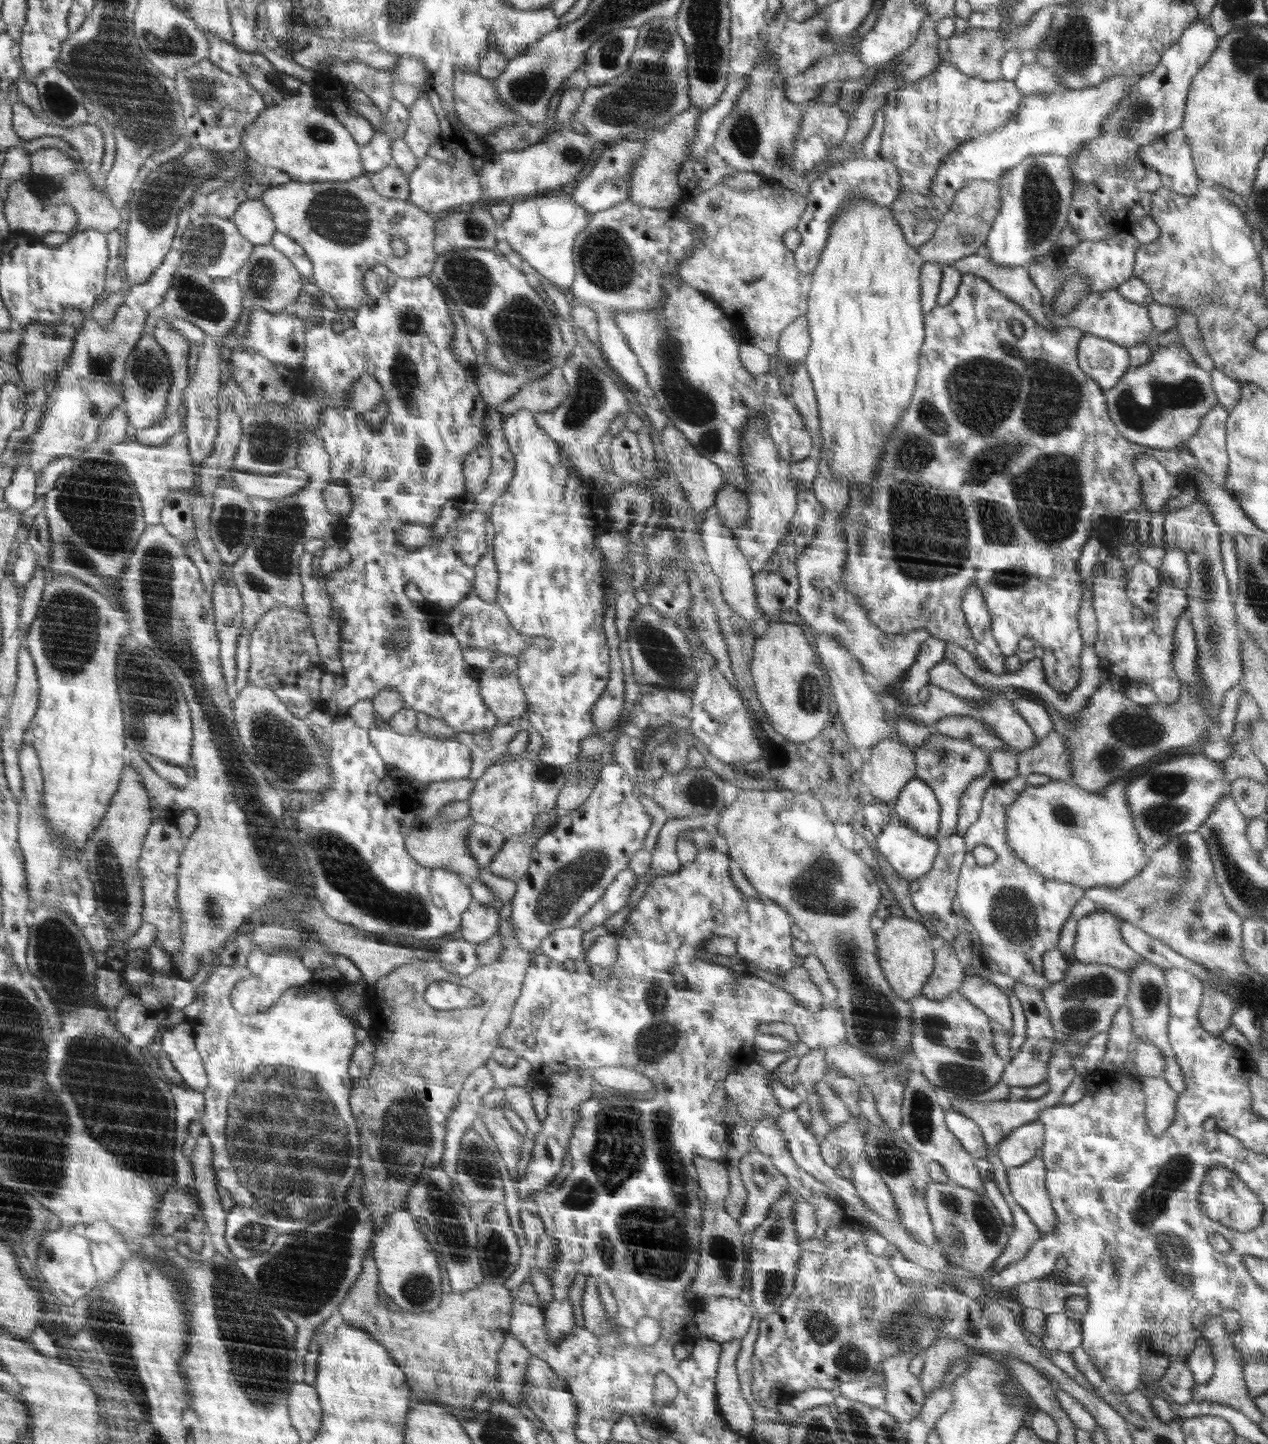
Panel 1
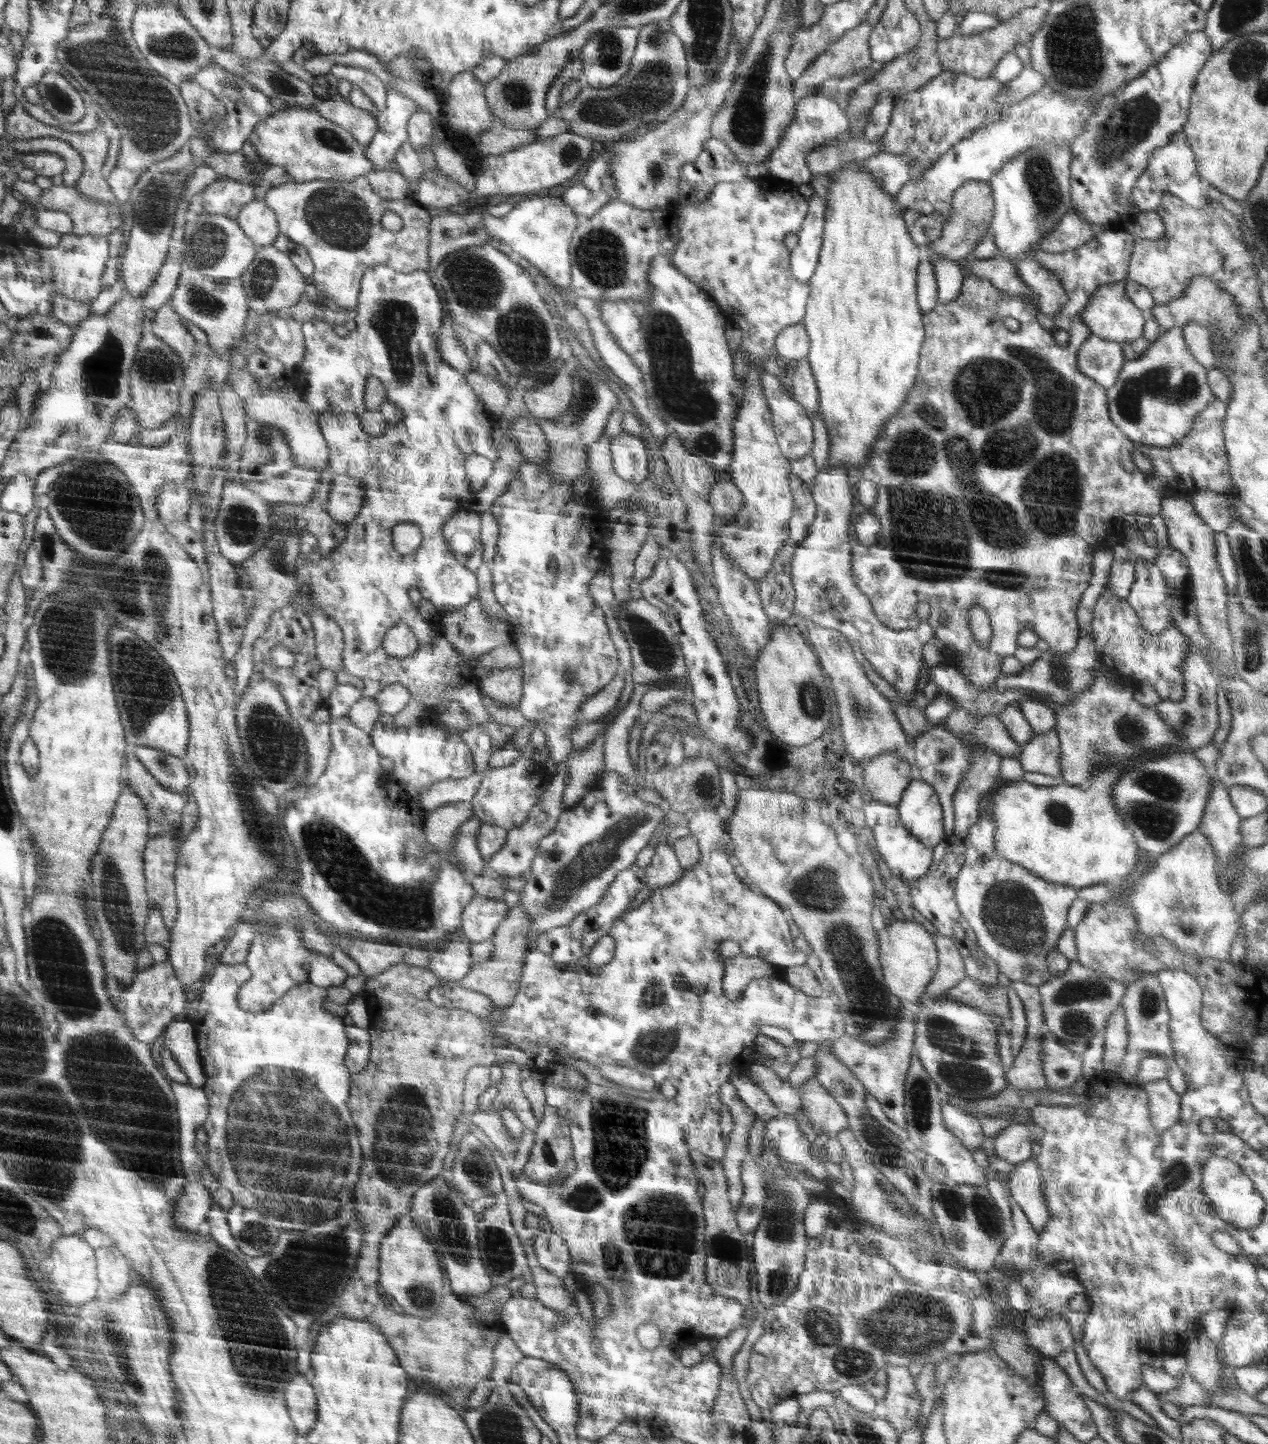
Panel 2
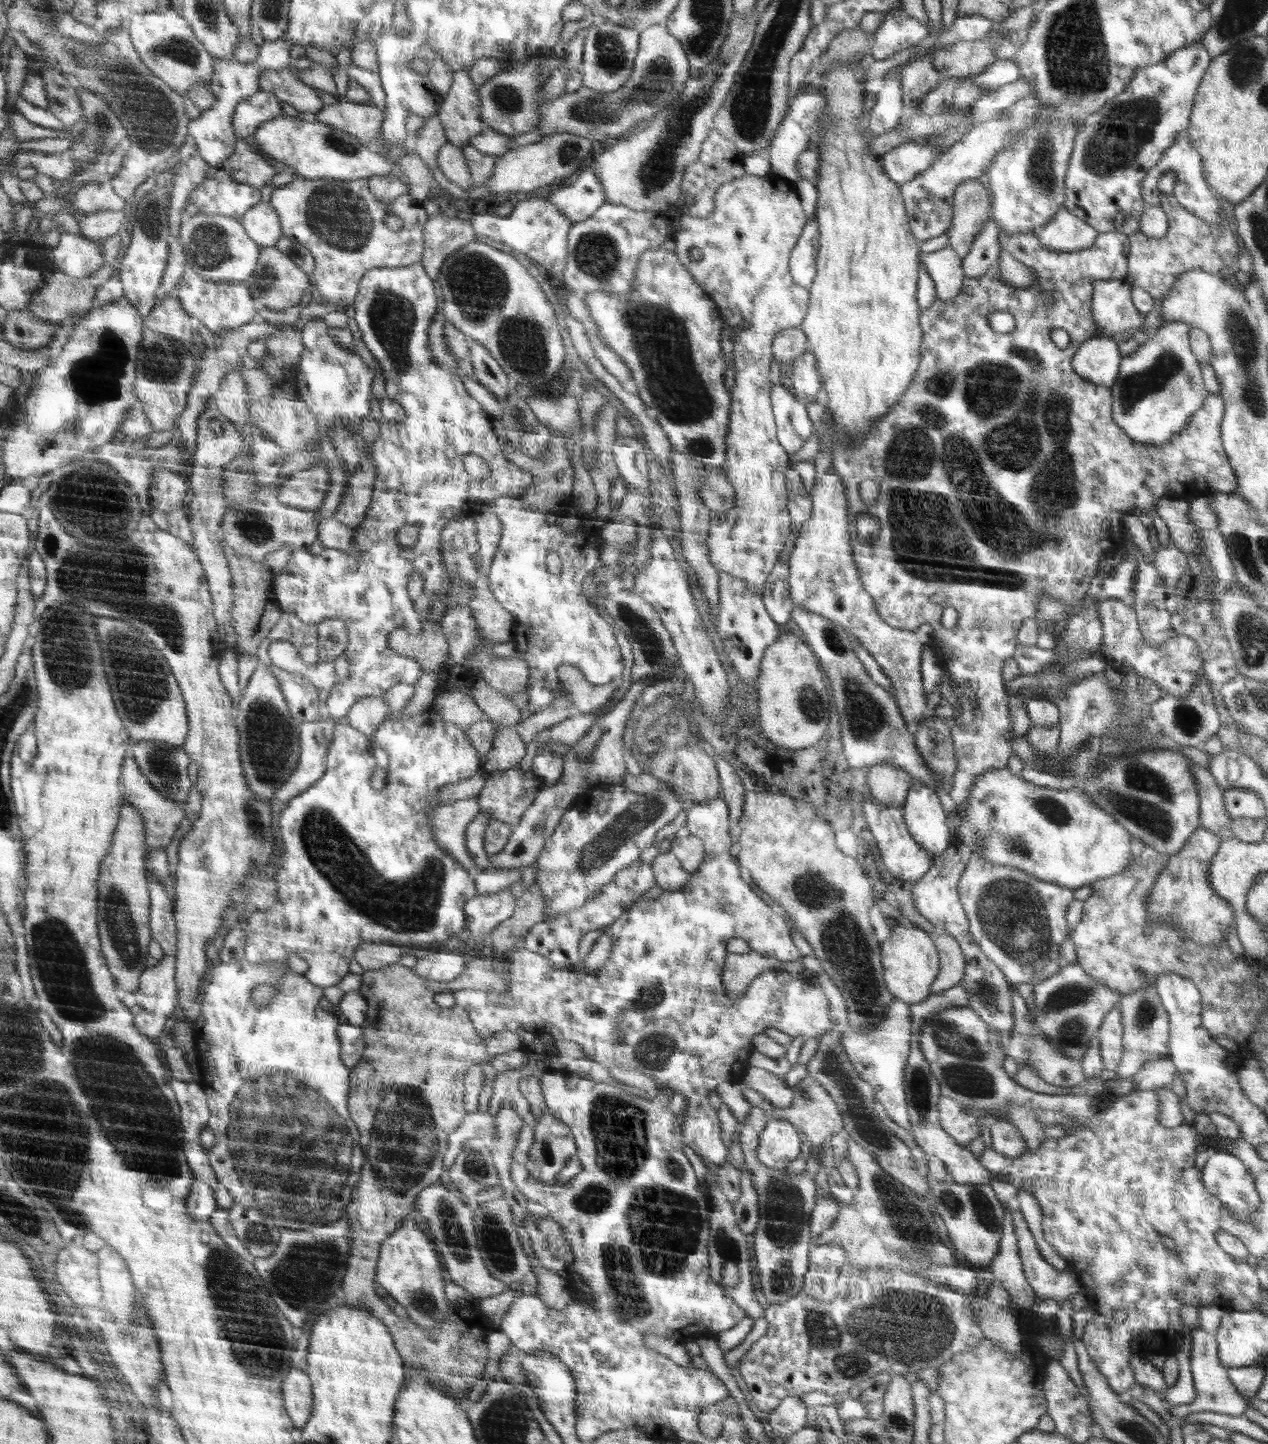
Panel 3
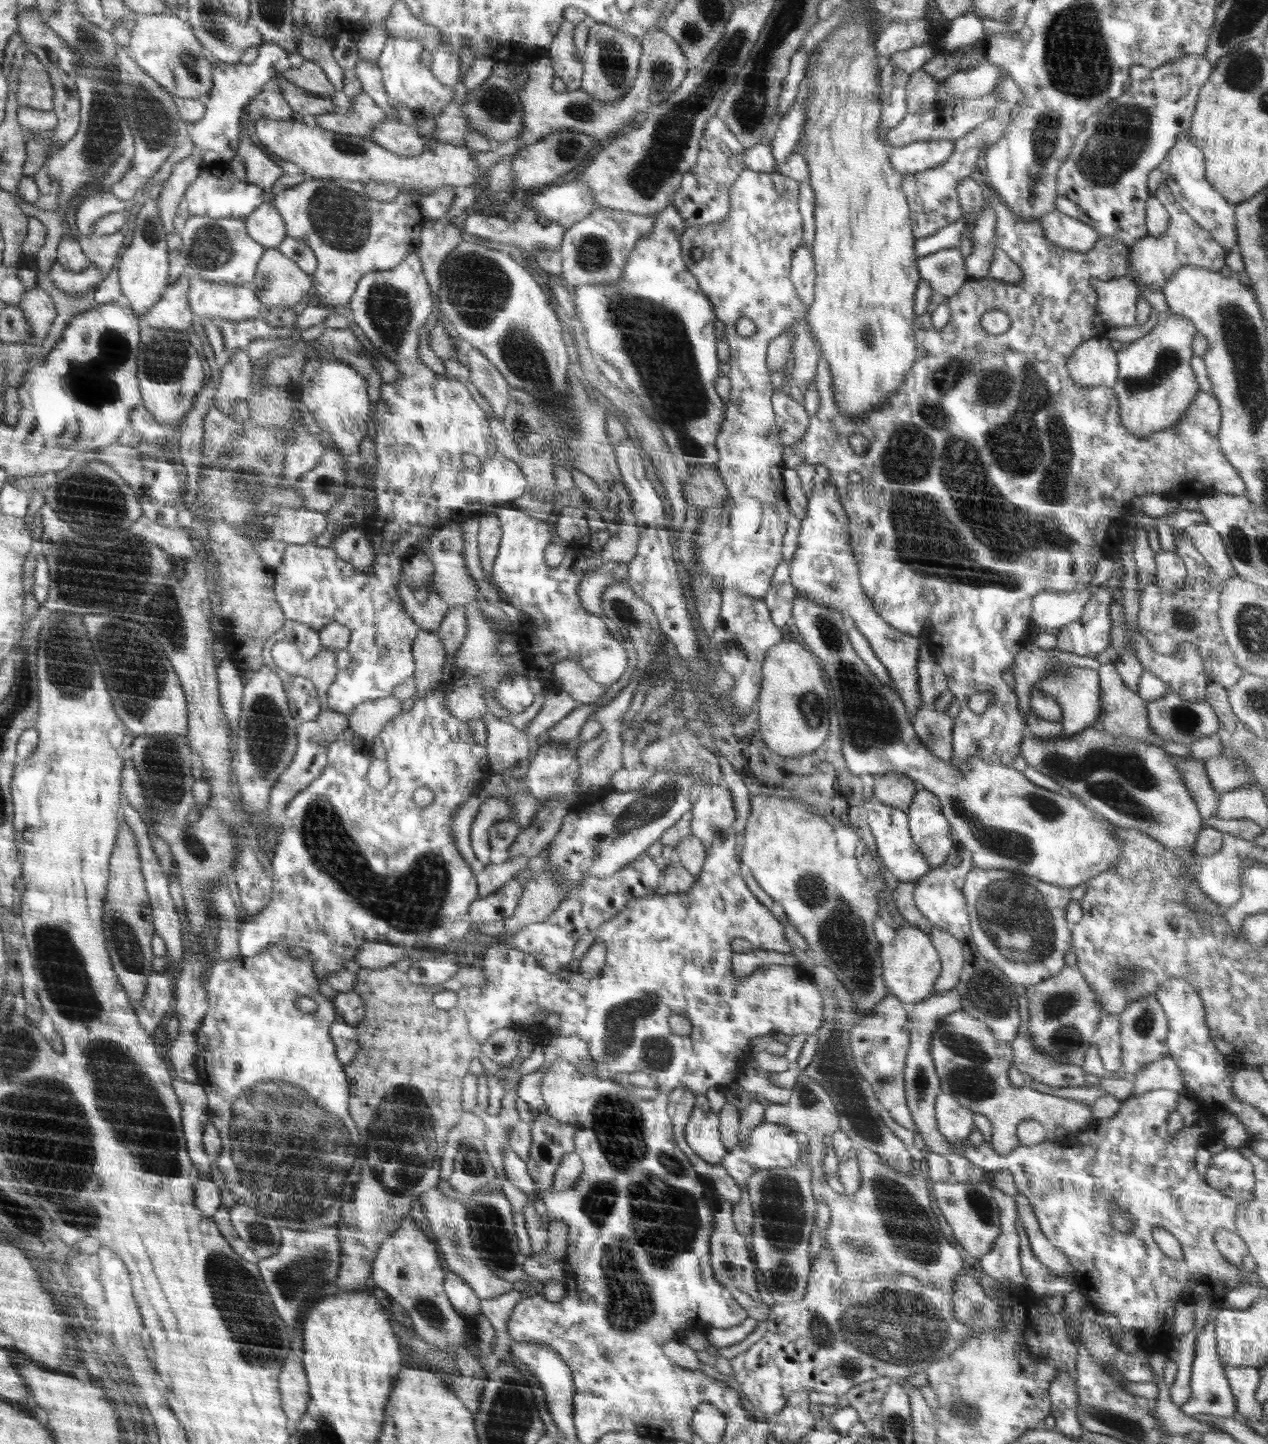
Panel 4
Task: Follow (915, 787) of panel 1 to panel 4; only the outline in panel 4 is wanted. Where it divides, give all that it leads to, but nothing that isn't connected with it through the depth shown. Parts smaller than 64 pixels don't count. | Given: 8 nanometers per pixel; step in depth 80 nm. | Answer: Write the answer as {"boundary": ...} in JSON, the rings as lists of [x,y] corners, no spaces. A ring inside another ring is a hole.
{"boundary":[[[917,790],[906,813],[914,844],[926,858],[929,868],[938,868],[955,845],[939,798],[933,792]]]}

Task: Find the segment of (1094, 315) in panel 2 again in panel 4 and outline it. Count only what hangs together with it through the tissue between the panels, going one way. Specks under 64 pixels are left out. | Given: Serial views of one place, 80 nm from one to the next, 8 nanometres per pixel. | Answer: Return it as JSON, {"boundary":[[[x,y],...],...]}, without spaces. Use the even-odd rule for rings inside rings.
{"boundary":[[[1128,274],[1109,281],[1092,280],[1097,300],[1097,313],[1107,329],[1136,324],[1137,296],[1136,282]]]}

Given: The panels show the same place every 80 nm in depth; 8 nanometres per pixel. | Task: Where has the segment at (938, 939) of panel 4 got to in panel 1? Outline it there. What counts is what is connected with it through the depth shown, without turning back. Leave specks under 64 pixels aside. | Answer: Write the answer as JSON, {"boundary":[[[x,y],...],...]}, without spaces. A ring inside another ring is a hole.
{"boundary":[[[941,939],[937,940],[934,962],[934,970],[922,987],[921,995],[939,1001],[957,991],[967,974],[966,967],[958,960],[954,947]]]}

